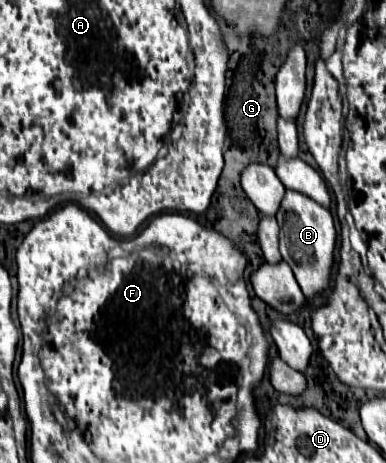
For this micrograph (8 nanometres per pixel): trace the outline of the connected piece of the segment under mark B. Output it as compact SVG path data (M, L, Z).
M285 190L285 198L281 200L281 206L277 210L277 224L279 224L281 256L291 266L303 294L311 298L313 294L325 292L331 284L333 250L337 238L331 212L301 192Z

